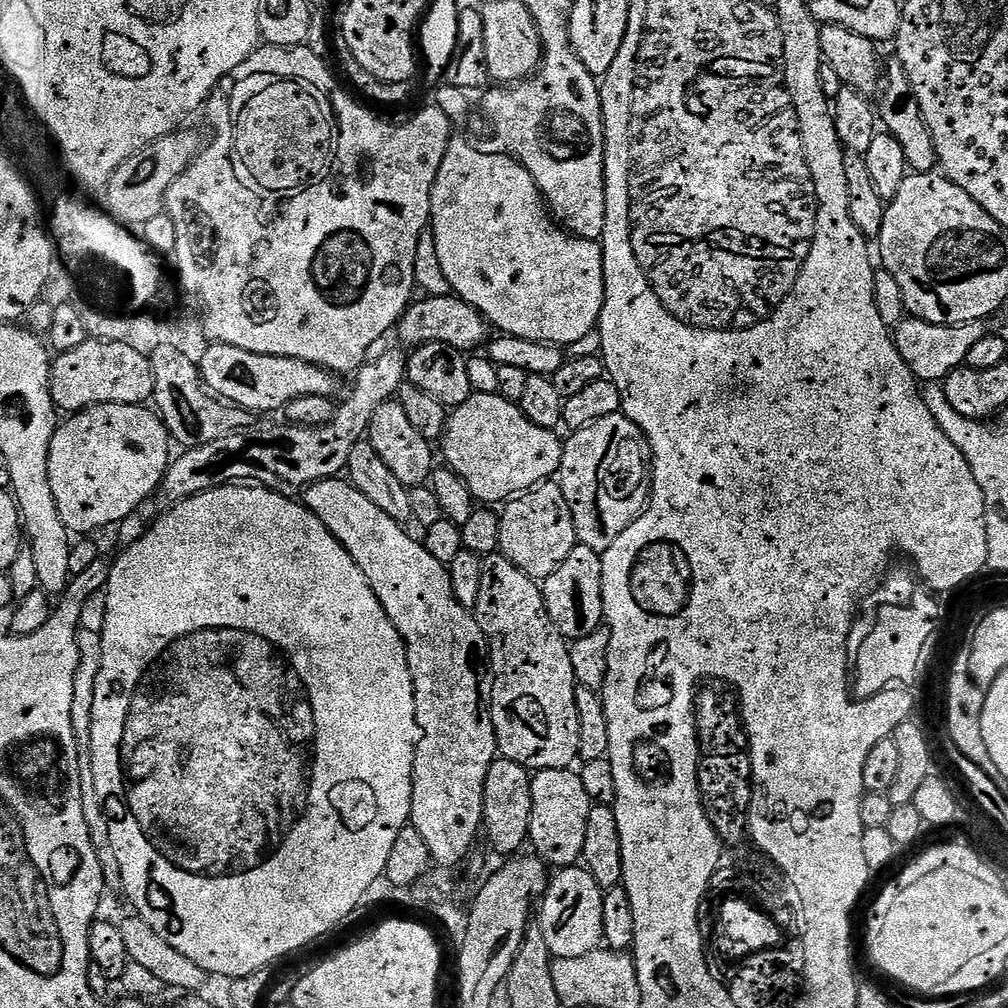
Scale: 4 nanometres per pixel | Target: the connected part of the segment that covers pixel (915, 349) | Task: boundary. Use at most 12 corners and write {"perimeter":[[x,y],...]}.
{"perimeter":[[983,320],[894,328],[917,381],[944,381],[986,334]]}

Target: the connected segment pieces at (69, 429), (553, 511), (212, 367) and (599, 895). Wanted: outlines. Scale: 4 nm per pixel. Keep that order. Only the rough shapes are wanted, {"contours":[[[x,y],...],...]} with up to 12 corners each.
{"contours":[[[96,404],[50,442],[69,533],[119,525],[159,489],[151,407]],[[559,483],[507,501],[499,551],[543,582],[578,543]],[[209,343],[209,392],[253,414],[294,398],[332,396],[317,364]],[[583,866],[559,869],[538,904],[558,960],[604,944],[605,889]]]}

